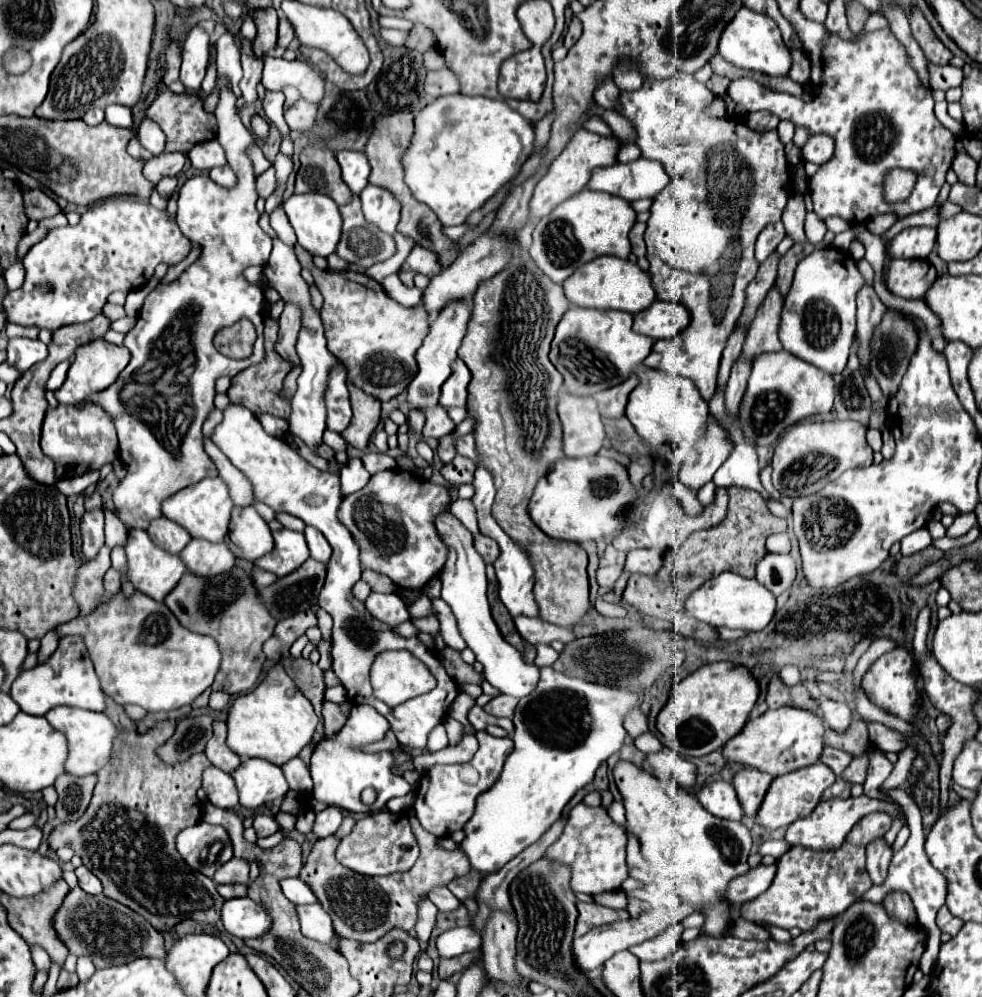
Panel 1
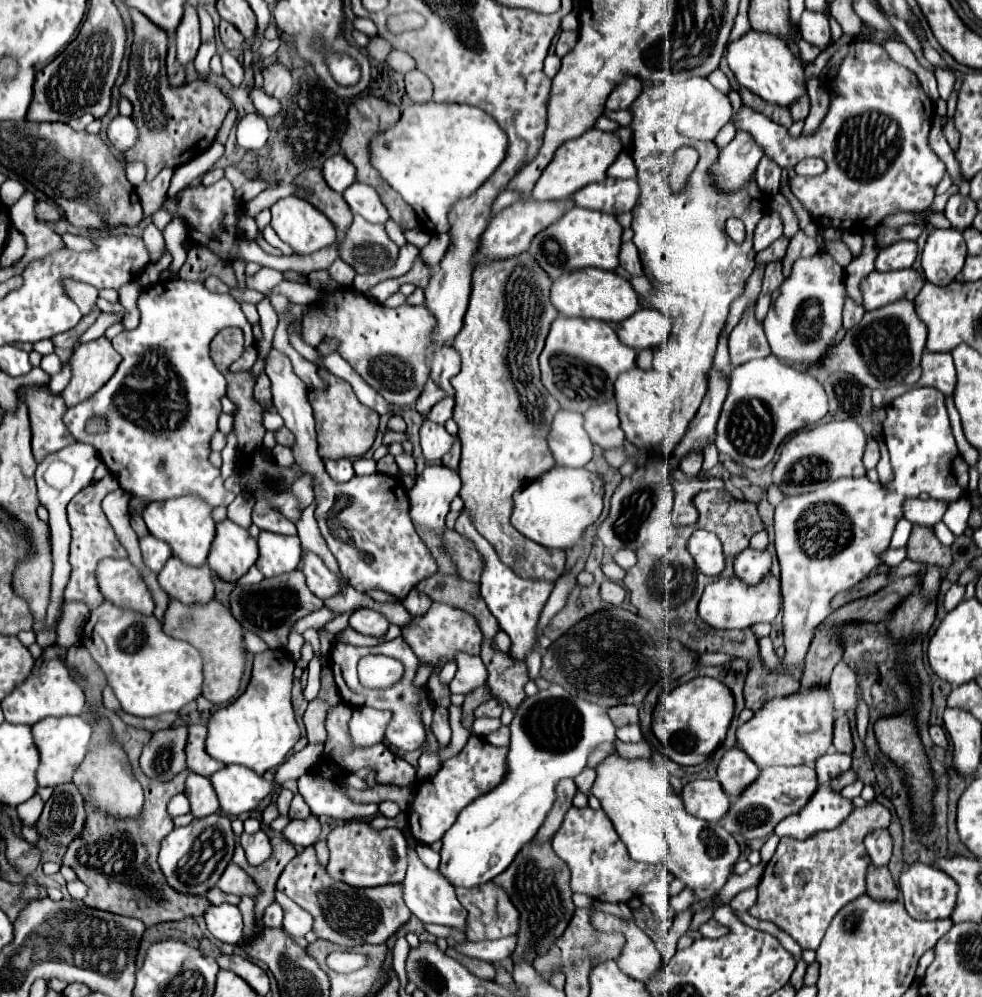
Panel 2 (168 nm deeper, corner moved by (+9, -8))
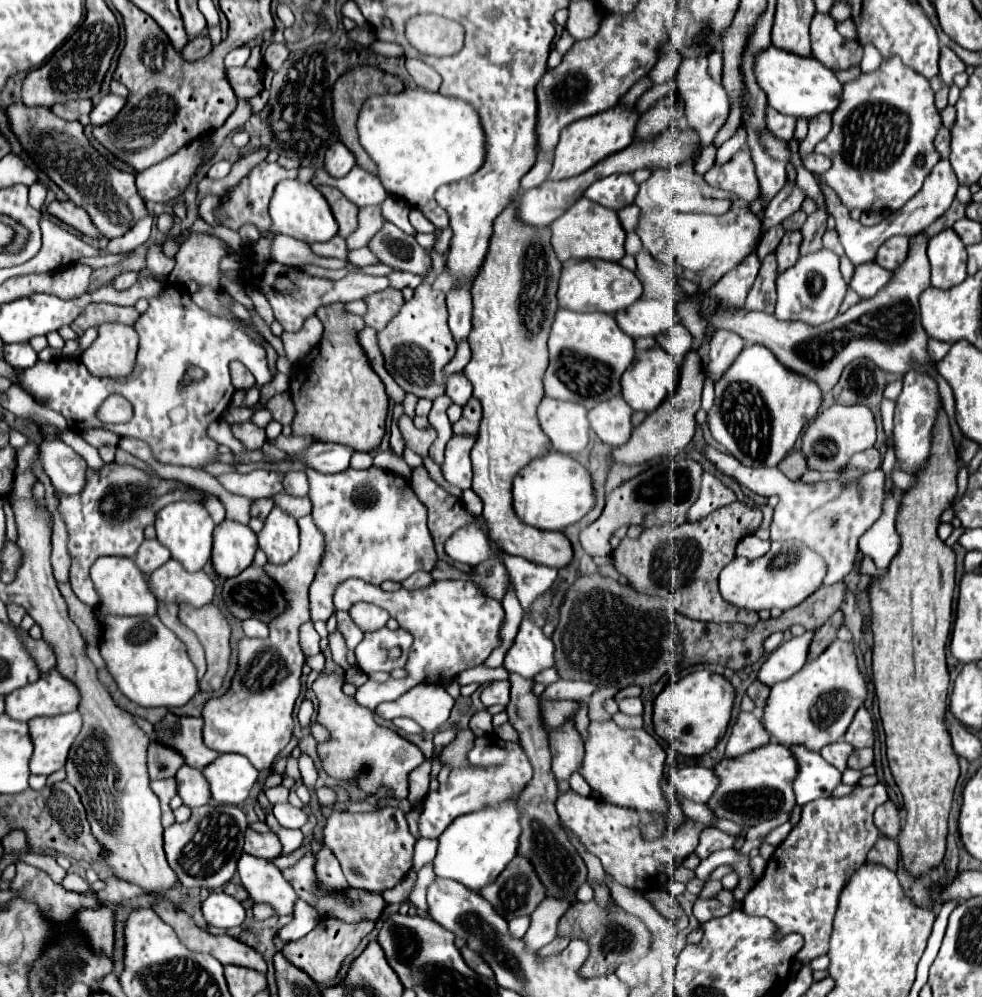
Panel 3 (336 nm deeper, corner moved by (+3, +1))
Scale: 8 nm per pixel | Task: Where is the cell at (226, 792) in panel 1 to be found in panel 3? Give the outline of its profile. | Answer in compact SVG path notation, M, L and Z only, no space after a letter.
M184 764L176 772L176 784L178 784L178 796L188 808L204 806L210 800L210 786L204 780L202 772L196 768L190 768Z

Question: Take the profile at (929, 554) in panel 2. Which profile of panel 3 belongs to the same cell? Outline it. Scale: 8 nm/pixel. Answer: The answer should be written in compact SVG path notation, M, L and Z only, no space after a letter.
M940 402L940 410L938 410L938 416L936 416L936 422L934 422L934 432L932 432L932 446L930 446L930 460L926 464L926 468L922 472L916 472L914 478L916 478L916 486L912 490L906 490L904 496L902 496L902 506L896 514L896 532L900 536L900 550L898 554L892 558L890 566L888 566L888 572L884 576L878 576L878 580L870 586L868 590L868 596L870 596L870 618L872 618L872 636L874 636L874 658L872 658L872 670L874 670L874 686L876 686L876 696L878 696L878 704L880 704L880 718L882 718L882 724L884 724L884 732L886 732L886 756L888 756L888 762L890 762L890 770L892 770L892 776L902 792L902 798L904 798L904 808L906 808L906 824L902 826L900 834L896 836L896 844L900 848L900 858L902 858L902 864L904 864L904 870L912 876L912 878L922 878L926 872L930 872L932 868L936 868L942 858L944 858L944 852L946 852L946 824L948 824L948 816L950 816L950 806L952 806L952 796L954 796L954 788L956 788L956 782L958 782L958 776L960 776L960 766L958 766L958 756L952 748L952 740L950 740L950 734L948 734L948 728L946 728L946 708L948 708L948 686L950 686L950 674L948 674L948 666L946 666L946 642L948 642L948 632L950 632L950 624L952 624L952 612L950 612L950 606L952 606L952 594L954 594L954 552L952 548L948 548L936 534L938 530L938 518L940 514L946 510L946 506L952 502L952 496L958 492L956 488L956 476L958 476L958 452L956 452L956 446L954 446L954 440L952 440L952 432L950 432L950 422L948 422L948 414L944 412L942 408L942 402Z

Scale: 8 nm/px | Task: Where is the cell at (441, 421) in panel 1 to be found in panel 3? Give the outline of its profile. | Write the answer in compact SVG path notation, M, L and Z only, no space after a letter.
M464 372L448 376L448 390L446 390L446 394L452 398L454 404L460 404L460 406L464 406L470 400L472 388L470 388L470 380L466 380Z

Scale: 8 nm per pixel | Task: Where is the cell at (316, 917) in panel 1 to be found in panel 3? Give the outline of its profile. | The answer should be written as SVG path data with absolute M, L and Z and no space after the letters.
M244 852L238 860L238 874L254 902L270 904L278 916L292 914L298 896L274 864Z

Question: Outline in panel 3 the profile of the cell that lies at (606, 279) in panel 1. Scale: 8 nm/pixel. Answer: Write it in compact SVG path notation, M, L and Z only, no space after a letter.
M570 260L562 266L558 286L558 306L566 310L598 310L614 314L628 308L642 296L642 284L634 272L608 260Z

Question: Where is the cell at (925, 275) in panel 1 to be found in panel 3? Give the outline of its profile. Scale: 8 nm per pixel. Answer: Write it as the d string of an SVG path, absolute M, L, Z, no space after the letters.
M866 262L862 266L854 268L854 276L850 280L850 288L860 296L860 298L870 298L874 296L888 280L890 272L876 262Z

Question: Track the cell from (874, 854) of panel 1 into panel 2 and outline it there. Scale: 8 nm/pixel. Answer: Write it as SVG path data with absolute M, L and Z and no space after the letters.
M878 829L866 835L864 839L868 857L870 857L870 865L872 867L886 867L892 855L892 839L888 829Z

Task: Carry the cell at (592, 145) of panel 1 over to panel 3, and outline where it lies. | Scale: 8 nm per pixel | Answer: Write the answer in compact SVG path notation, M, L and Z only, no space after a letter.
M618 104L616 108L610 108L610 112L598 112L594 116L582 118L566 126L560 132L560 142L554 150L554 166L550 172L550 180L564 180L578 176L588 168L592 168L596 162L600 162L602 158L630 146L636 134L636 122L638 122L638 112L634 112L634 108Z

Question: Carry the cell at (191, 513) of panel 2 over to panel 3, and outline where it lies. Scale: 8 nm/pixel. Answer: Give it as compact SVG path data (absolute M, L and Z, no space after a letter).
M174 502L162 508L156 516L156 538L162 546L166 546L174 560L178 560L188 572L198 572L210 560L212 550L212 530L214 522L204 506L194 502Z

